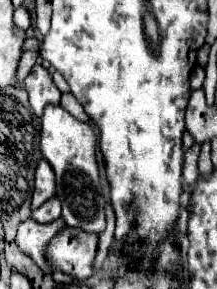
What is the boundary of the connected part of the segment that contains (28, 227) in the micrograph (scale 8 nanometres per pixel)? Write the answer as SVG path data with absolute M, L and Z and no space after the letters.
M27 218L25 222L19 224L19 230L17 230L17 246L21 248L23 254L27 254L41 270L45 272L51 272L51 268L47 266L43 254L45 254L45 246L47 242L65 226L63 220L57 220L57 222L49 222L49 224L39 224L37 220L33 218Z

